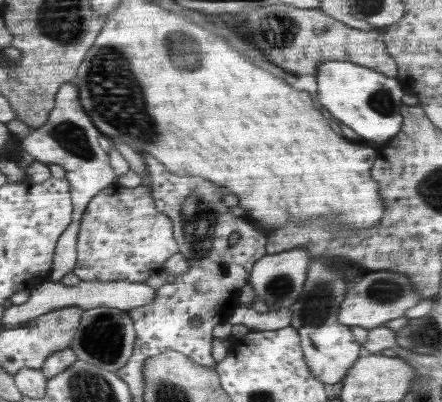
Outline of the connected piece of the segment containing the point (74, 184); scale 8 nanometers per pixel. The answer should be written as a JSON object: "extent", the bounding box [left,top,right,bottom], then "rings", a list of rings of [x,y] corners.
{"extent":[24,82,118,222],"rings":[[[75,82],[60,85],[55,94],[55,104],[49,113],[47,121],[42,127],[31,131],[24,141],[26,151],[38,162],[59,164],[65,170],[65,177],[69,180],[70,194],[73,202],[72,221],[81,222],[84,209],[96,196],[112,183],[116,183],[118,176],[110,167],[108,155],[98,143],[101,136],[90,118],[87,118],[79,99]]]}

